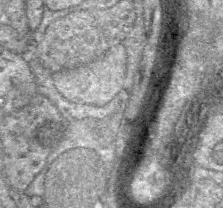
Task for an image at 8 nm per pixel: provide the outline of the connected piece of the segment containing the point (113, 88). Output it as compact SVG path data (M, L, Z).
M122 44L115 45L96 60L72 69L51 74L57 91L68 101L101 107L122 89L126 73L126 53Z

